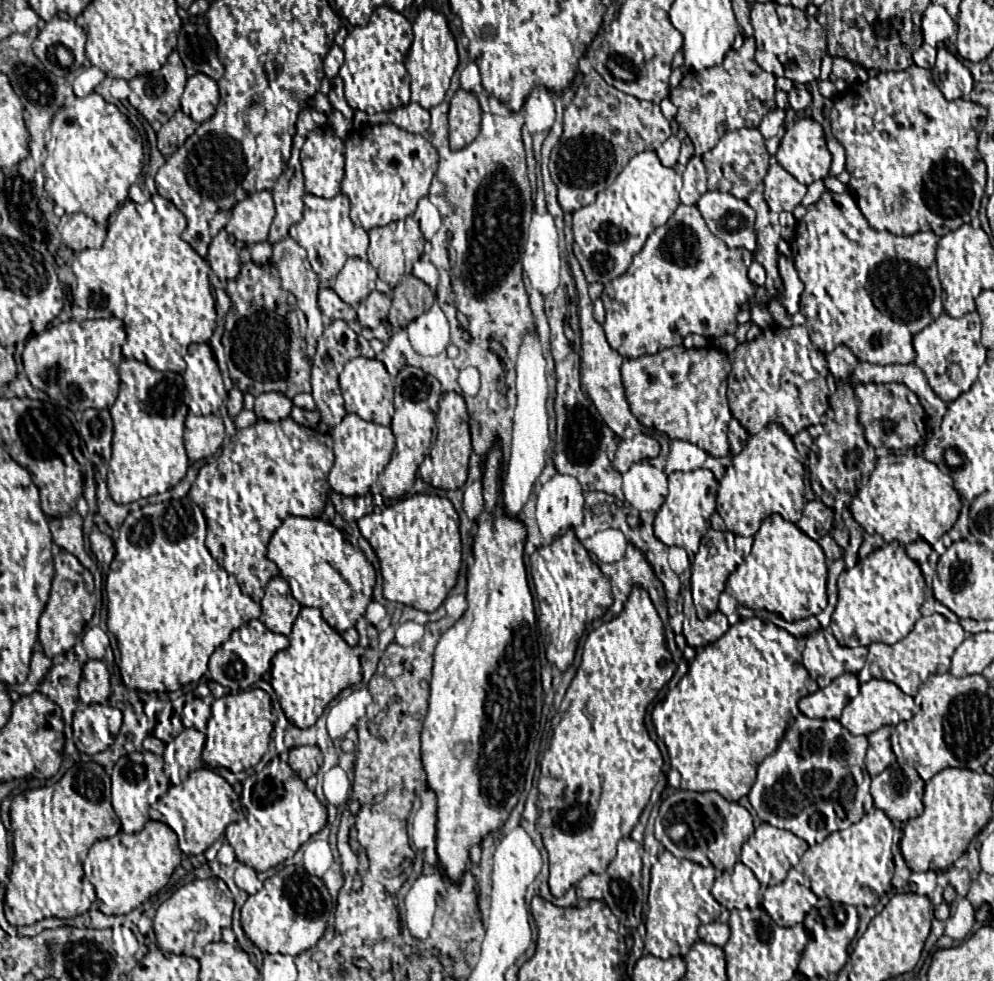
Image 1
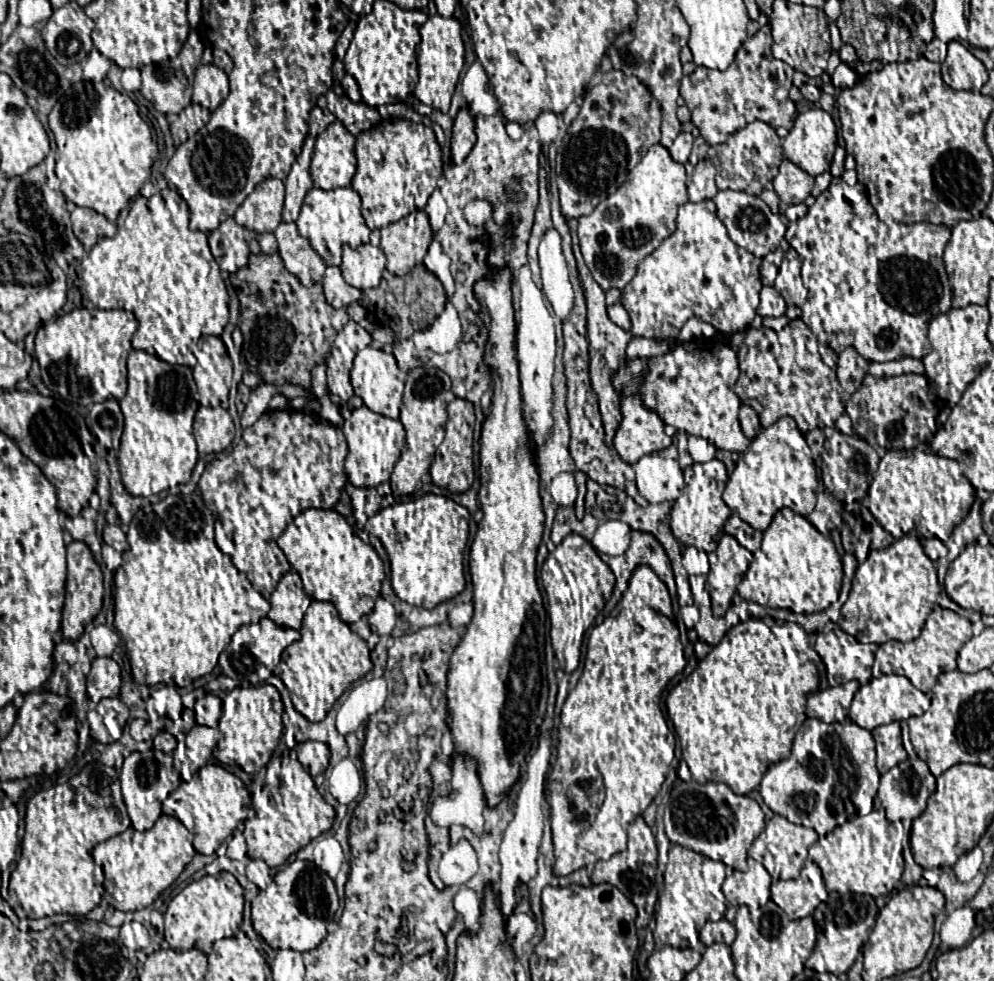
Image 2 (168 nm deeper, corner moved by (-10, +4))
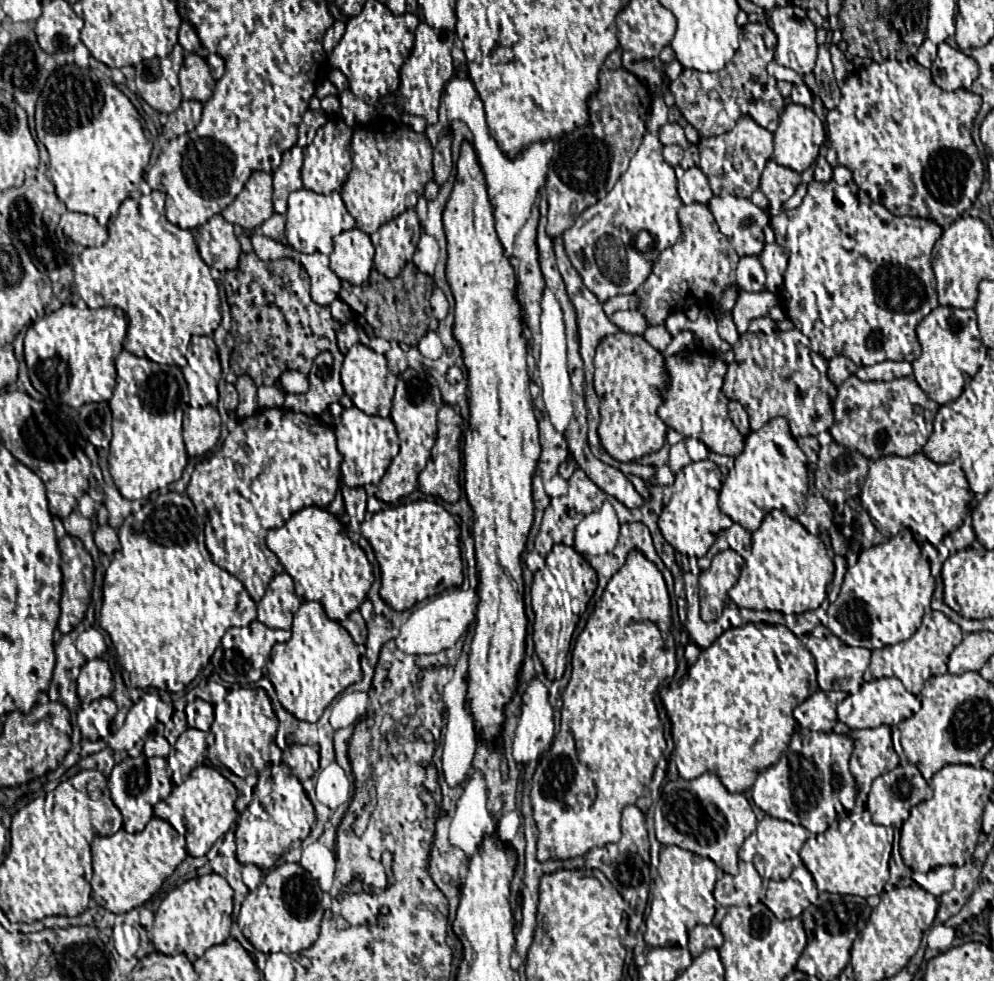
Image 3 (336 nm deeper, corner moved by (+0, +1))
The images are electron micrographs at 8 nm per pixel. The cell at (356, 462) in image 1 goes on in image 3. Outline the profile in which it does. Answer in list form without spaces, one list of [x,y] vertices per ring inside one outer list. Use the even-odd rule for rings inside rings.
[[[356,406],[348,408],[340,416],[340,424],[334,428],[338,438],[338,450],[344,456],[342,462],[342,478],[344,484],[354,486],[366,486],[366,484],[378,484],[390,466],[392,458],[398,454],[398,434],[394,428],[392,418],[380,418],[380,416],[368,416]]]

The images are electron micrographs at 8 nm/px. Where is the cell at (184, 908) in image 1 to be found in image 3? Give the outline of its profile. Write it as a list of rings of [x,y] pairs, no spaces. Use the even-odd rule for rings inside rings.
[[[220,874],[192,878],[174,888],[160,904],[152,924],[152,942],[162,954],[184,952],[190,962],[200,958],[206,948],[222,944],[230,936],[234,891]]]

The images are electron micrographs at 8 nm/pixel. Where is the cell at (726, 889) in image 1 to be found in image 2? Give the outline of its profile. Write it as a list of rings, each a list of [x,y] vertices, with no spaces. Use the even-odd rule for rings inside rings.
[[[752,858],[747,860],[747,872],[734,871],[725,879],[722,892],[728,903],[733,906],[761,908],[771,899],[771,876],[760,862]]]

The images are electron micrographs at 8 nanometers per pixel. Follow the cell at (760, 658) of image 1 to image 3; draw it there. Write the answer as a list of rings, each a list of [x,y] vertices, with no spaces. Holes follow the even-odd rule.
[[[744,624],[744,626],[738,626],[738,628],[730,628],[726,630],[710,648],[702,650],[700,658],[696,660],[696,664],[692,664],[686,672],[686,676],[679,682],[671,683],[666,689],[660,692],[660,697],[666,710],[668,710],[668,718],[672,722],[672,738],[675,744],[674,749],[674,762],[677,766],[680,776],[684,780],[694,780],[696,776],[704,774],[706,770],[708,772],[714,772],[722,784],[730,790],[730,792],[746,792],[748,788],[752,788],[756,776],[760,772],[764,772],[768,766],[776,764],[776,760],[780,760],[780,756],[786,752],[788,744],[790,744],[790,736],[794,732],[794,726],[796,726],[796,720],[792,716],[792,710],[796,708],[796,704],[800,704],[802,700],[806,700],[812,692],[814,692],[816,686],[816,664],[814,664],[814,658],[812,654],[800,644],[800,640],[786,628],[786,626],[772,626],[772,624]]]

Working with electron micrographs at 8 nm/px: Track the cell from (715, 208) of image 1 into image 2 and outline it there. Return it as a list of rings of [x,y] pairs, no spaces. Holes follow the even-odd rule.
[[[718,191],[718,195],[712,199],[716,205],[716,213],[720,217],[720,221],[724,223],[730,239],[748,249],[750,253],[754,253],[756,257],[764,257],[770,251],[774,251],[780,245],[780,239],[786,235],[786,225],[782,221],[780,215],[774,215],[768,205],[756,197],[756,195],[748,195],[744,191]]]

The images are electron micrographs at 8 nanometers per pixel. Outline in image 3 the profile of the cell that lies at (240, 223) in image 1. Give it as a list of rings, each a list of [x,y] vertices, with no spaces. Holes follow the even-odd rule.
[[[256,170],[248,178],[248,182],[244,184],[244,190],[222,212],[222,216],[228,222],[240,224],[242,228],[248,228],[248,230],[260,226],[272,214],[274,214],[274,208],[272,208],[272,174],[260,172],[260,170]]]

